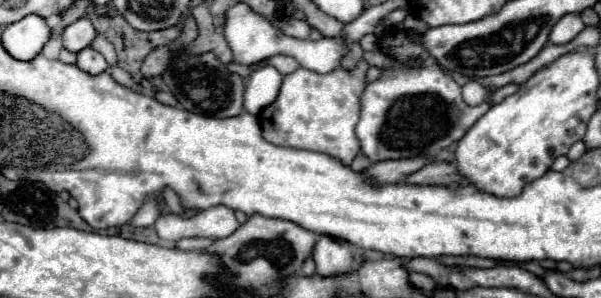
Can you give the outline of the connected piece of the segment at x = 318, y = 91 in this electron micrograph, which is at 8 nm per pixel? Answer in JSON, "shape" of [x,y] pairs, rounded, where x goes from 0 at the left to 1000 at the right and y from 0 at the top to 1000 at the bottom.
{"shape":[[[607,201],[607,228],[561,228],[547,248],[494,228],[488,248],[478,248],[461,336],[431,383],[438,463],[471,497],[534,510],[581,557],[601,503],[591,456],[591,423],[601,383],[601,322],[611,289],[611,235],[614,208]]]}

